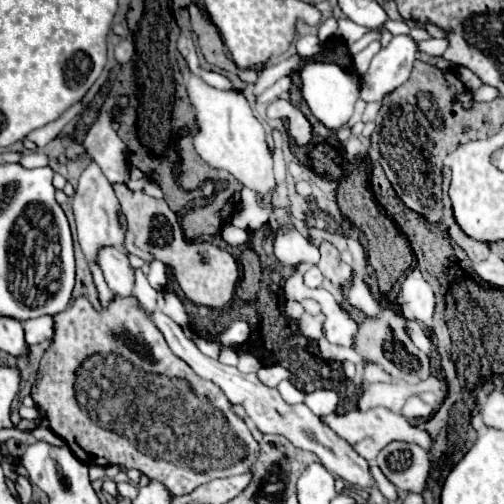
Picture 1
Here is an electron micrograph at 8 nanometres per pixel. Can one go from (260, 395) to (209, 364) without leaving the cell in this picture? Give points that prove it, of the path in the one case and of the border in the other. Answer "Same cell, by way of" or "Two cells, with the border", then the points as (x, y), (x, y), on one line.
Same cell, by way of (233, 386)

